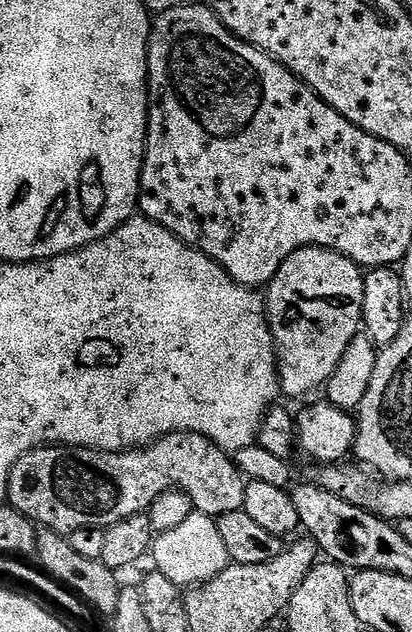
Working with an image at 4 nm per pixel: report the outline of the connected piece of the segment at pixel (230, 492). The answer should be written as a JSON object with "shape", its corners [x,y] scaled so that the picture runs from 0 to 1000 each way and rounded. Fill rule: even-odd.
{"shape":[[[430,682],[422,687],[396,688],[393,693],[403,696],[403,775],[408,780],[442,769],[490,801],[483,804],[510,812],[592,804],[602,759],[578,734],[541,709],[502,695],[490,685]]]}

